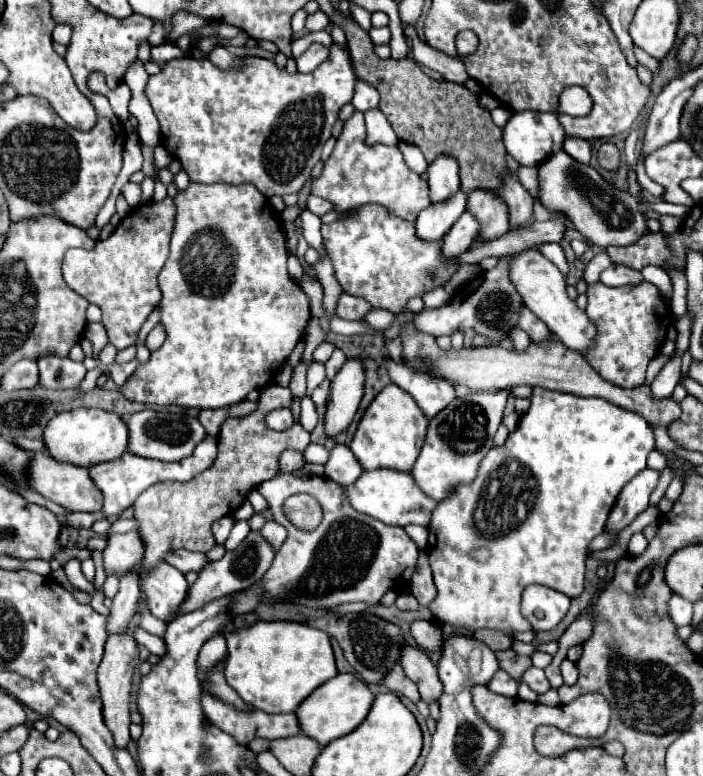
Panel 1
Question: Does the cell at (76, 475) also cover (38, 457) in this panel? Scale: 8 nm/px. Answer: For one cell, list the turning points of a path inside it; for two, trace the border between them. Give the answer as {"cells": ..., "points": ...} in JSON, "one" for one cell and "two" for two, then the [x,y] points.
{"cells":"one","points":[[53,472]]}

